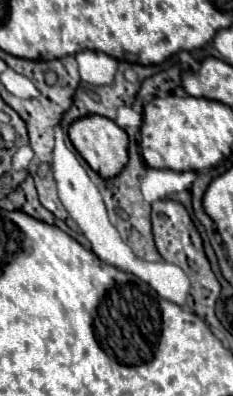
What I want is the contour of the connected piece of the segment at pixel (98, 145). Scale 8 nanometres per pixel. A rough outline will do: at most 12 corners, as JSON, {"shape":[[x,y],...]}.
{"shape":[[105,116],[73,122],[69,138],[103,178],[129,162],[129,136]]}

